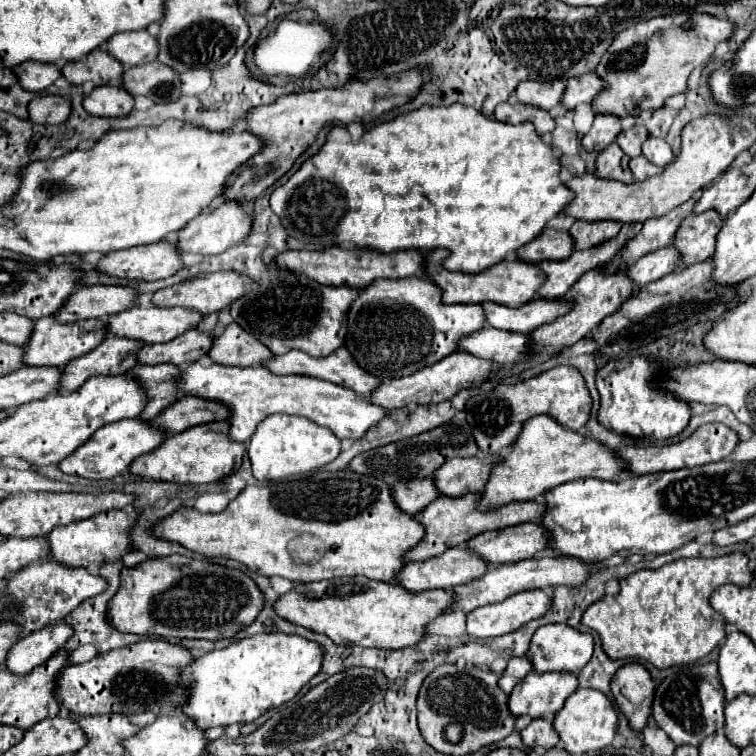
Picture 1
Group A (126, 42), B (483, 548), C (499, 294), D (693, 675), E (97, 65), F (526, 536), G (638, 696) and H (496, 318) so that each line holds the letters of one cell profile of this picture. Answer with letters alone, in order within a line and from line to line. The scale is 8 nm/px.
A
B F
C
D
E
G
H

